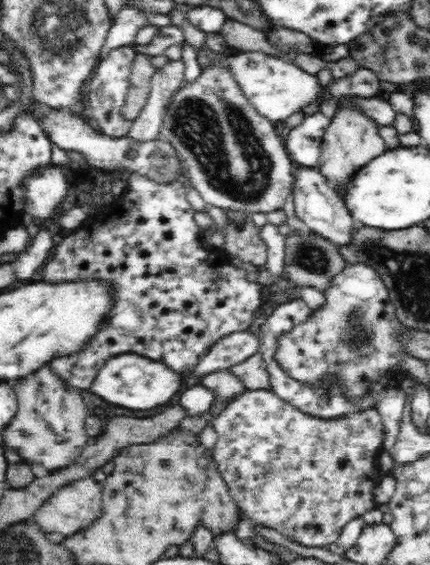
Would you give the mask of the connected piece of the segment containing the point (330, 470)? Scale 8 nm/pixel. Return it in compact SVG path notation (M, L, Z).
M195 384L186 388L180 397L179 405L184 407L188 416L209 414L208 426L216 431L216 443L214 443L214 447L211 450L211 457L217 466L217 470L221 473L221 478L225 481L224 484L228 486L229 494L242 511L242 517L234 529L236 537L242 543L257 545L256 537L260 535L257 528L267 527L269 529L275 529L285 538L287 537L288 540L304 545L304 547L323 547L338 539L342 527L344 527L348 521L352 521L354 517L360 517L364 515L366 511L378 507L373 491L379 484L379 481L384 477L384 472L382 472L377 465L377 457L380 455L380 449L385 438L385 427L382 423L382 416L375 408L334 417L332 420L325 420L300 411L291 403L280 399L271 389L247 389L245 392L240 392L240 395L237 395L234 399L229 399L228 403L216 404L212 391L202 384Z

